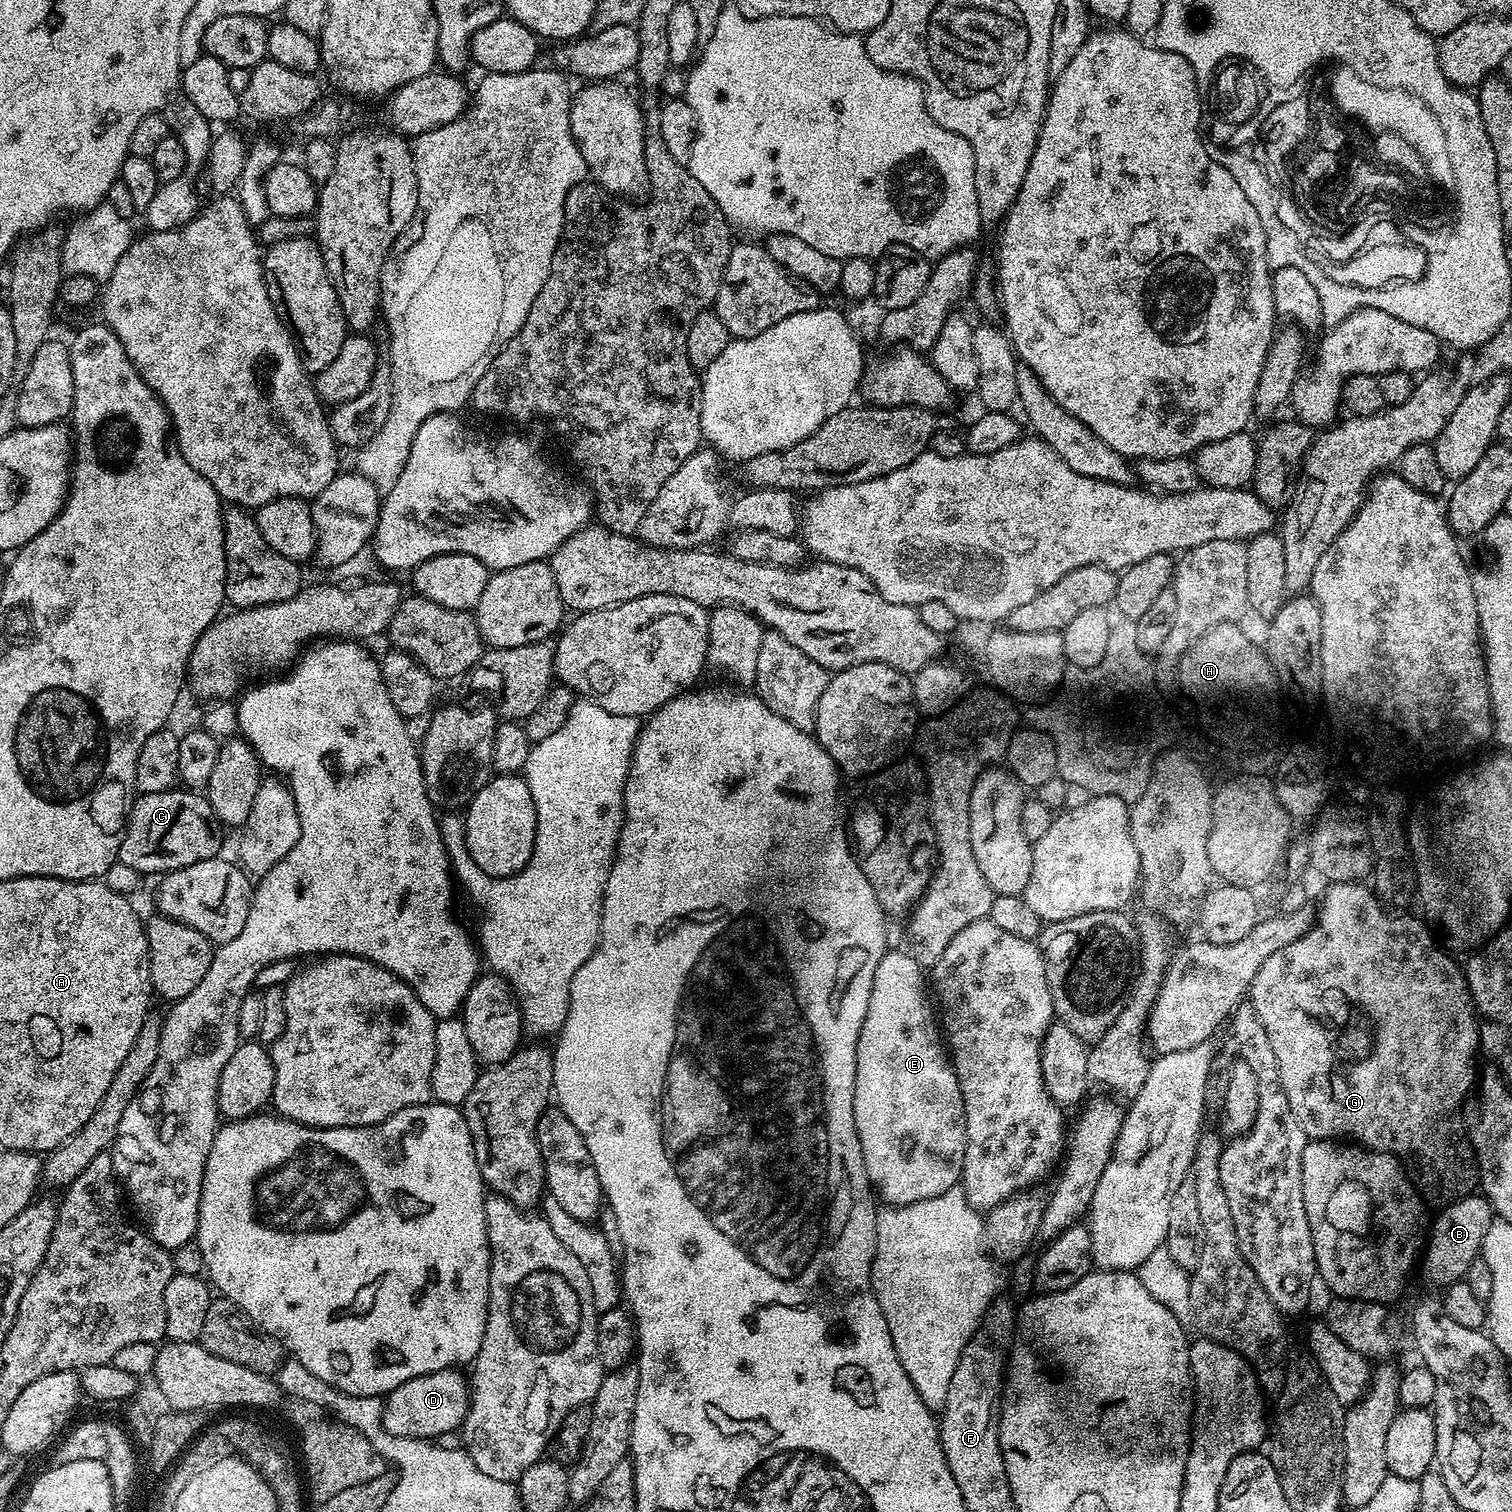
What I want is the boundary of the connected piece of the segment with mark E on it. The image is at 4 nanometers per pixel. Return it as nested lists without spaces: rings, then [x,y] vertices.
[[[908,950],[885,951],[882,962],[878,962],[878,970],[874,970],[870,1006],[858,1034],[854,1126],[858,1130],[858,1142],[862,1142],[868,1183],[885,1205],[922,1202],[926,1198],[946,1194],[946,1190],[961,1183],[966,1158],[962,1090],[942,1039],[942,1028],[930,999],[925,969]]]

